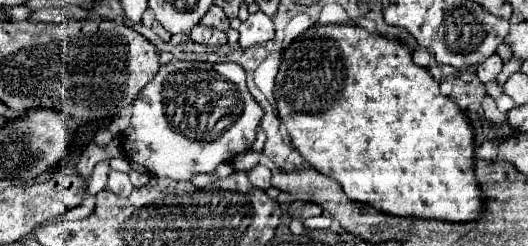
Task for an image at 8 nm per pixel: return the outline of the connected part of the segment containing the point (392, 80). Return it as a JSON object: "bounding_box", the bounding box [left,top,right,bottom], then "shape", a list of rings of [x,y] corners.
{"bounding_box":[276,24,484,222],"shape":[[[330,24],[330,26],[312,26],[302,36],[298,36],[288,50],[282,54],[282,64],[276,76],[276,102],[280,110],[280,120],[286,124],[294,148],[302,154],[302,158],[320,174],[334,178],[346,192],[350,200],[364,202],[374,206],[380,212],[392,216],[414,216],[414,218],[434,218],[444,222],[474,222],[480,218],[480,202],[484,202],[484,194],[480,184],[474,176],[474,130],[468,124],[462,108],[448,96],[440,94],[438,82],[428,74],[426,68],[420,68],[412,62],[412,54],[408,46],[402,46],[394,40],[386,40],[382,36],[368,34],[360,26],[344,26],[344,24]]]}

